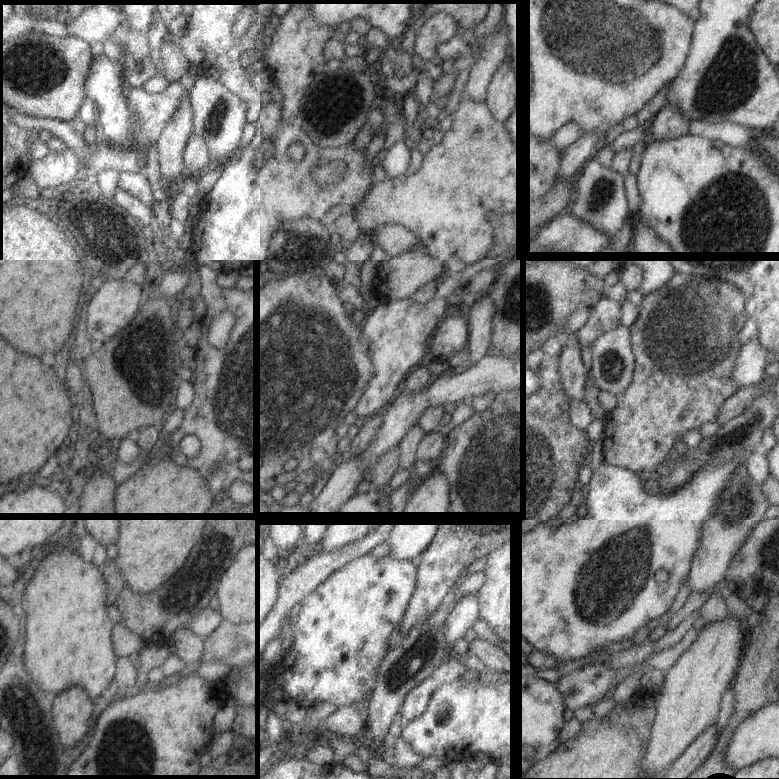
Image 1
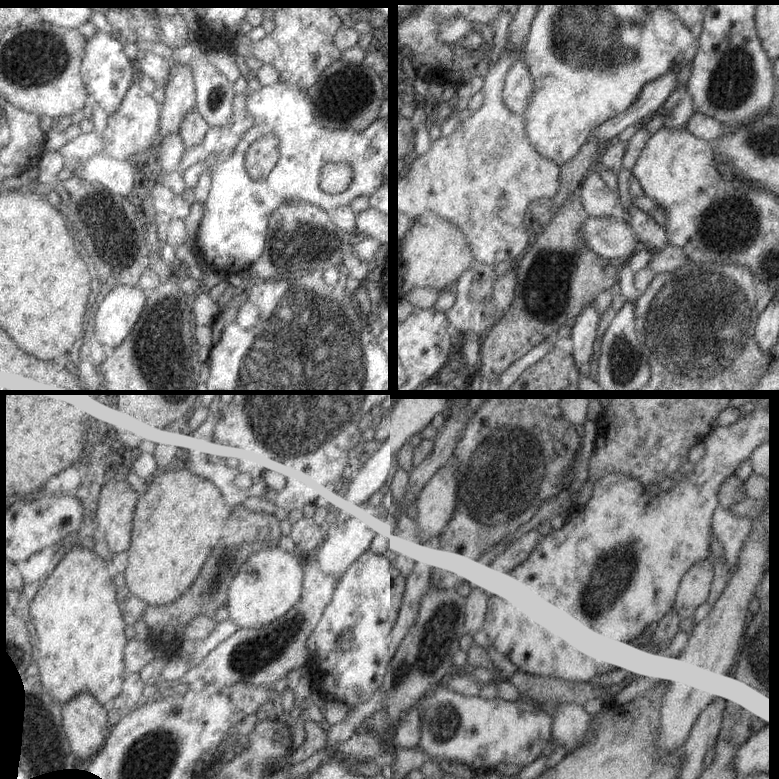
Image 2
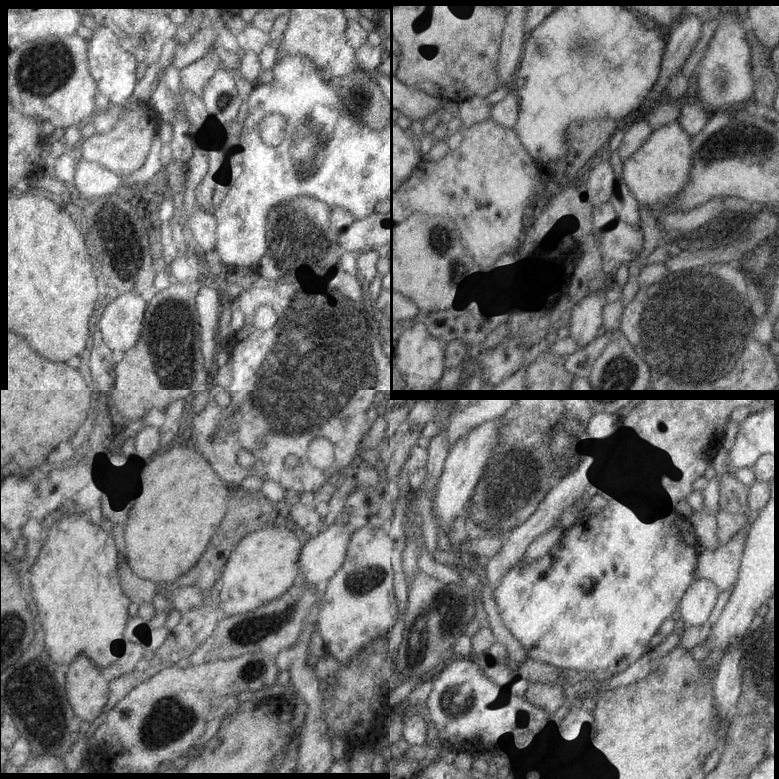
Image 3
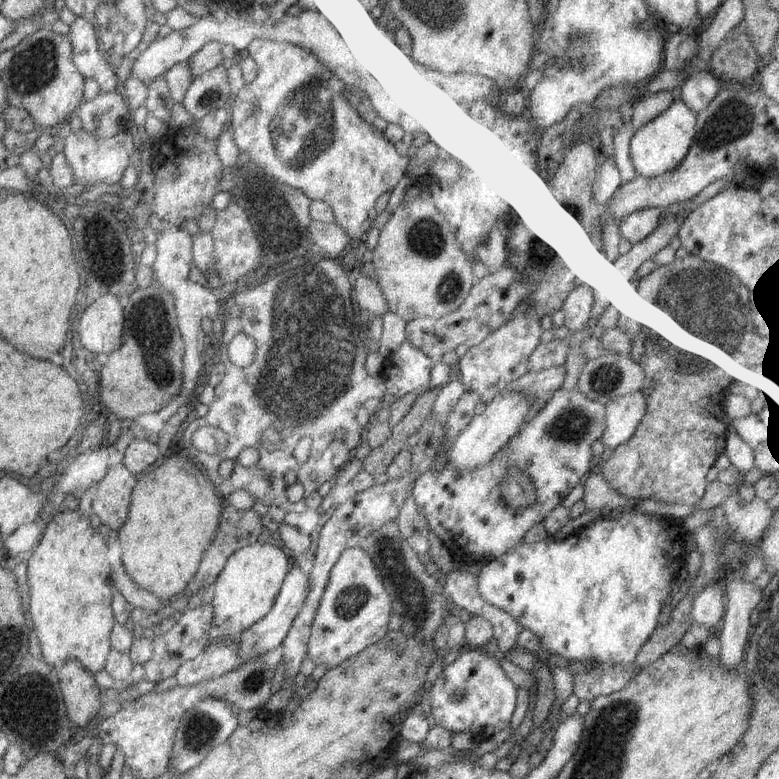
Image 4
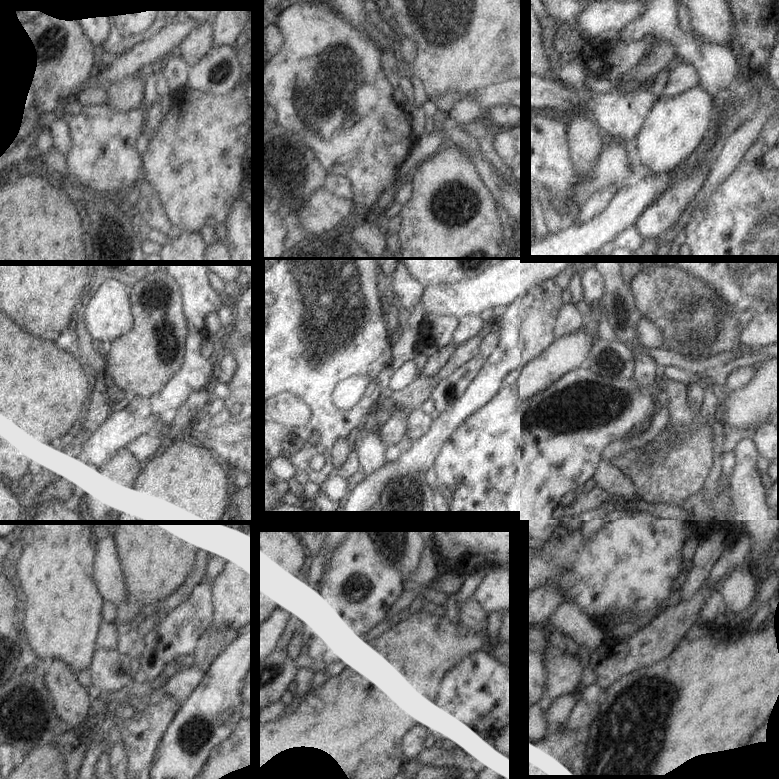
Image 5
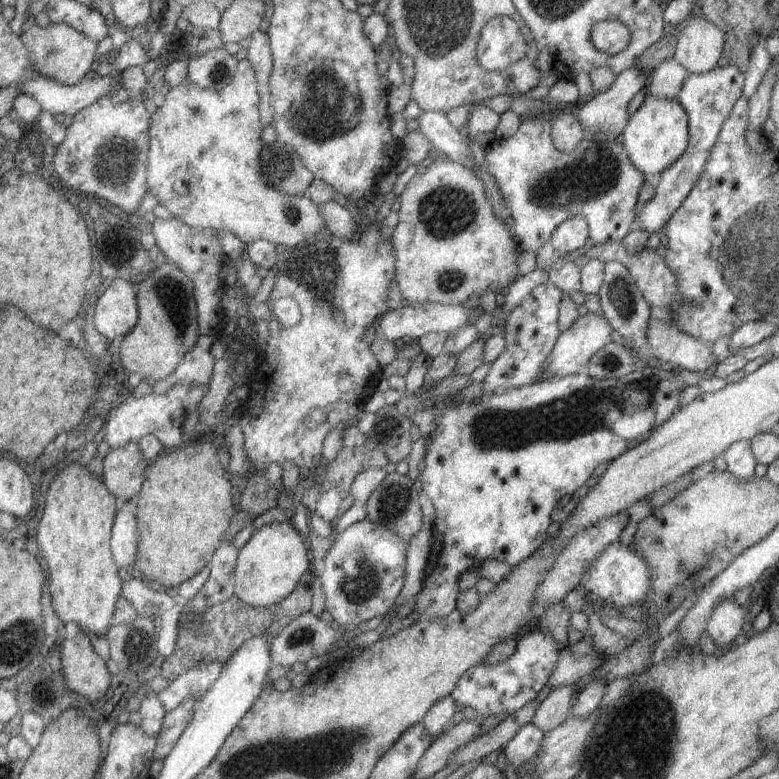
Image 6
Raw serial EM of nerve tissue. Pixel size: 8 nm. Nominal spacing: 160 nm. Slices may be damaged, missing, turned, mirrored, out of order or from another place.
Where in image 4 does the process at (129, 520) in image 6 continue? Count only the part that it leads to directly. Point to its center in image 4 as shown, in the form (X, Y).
(137, 598)

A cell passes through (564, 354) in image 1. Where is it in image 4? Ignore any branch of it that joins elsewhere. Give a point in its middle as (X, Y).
(576, 306)

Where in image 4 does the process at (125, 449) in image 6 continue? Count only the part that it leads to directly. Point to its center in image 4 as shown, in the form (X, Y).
(112, 500)

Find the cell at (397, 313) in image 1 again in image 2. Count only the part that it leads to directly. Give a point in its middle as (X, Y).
(423, 340)

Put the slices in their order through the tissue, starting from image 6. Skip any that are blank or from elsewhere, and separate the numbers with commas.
6, 5, 4, 3, 2, 1

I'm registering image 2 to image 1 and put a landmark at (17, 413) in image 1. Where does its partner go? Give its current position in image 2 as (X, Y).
(28, 431)

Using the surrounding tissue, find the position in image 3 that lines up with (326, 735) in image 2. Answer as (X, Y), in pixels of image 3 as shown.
(322, 716)

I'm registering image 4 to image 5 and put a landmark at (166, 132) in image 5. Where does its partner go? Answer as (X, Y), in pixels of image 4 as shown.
(157, 147)

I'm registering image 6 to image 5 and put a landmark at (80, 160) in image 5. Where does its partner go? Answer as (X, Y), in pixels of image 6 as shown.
(80, 164)

